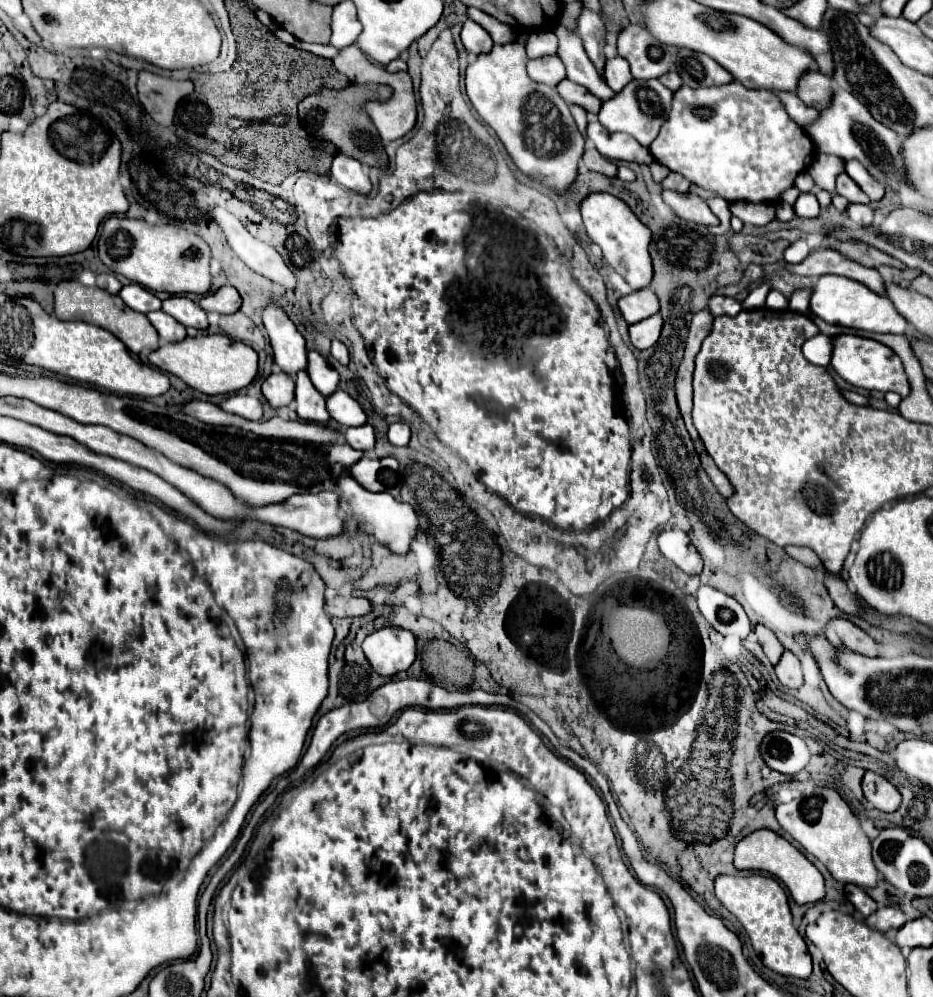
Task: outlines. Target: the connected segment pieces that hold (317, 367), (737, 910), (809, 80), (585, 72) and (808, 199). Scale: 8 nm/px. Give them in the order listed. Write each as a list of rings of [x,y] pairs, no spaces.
[[[307,352],[307,360],[309,360],[307,374],[309,374],[313,386],[315,386],[323,396],[333,394],[333,390],[335,390],[337,384],[339,384],[339,374],[337,374],[337,370],[331,368],[329,362],[327,362],[319,352]]]
[[[717,876],[715,878],[715,894],[721,904],[741,922],[753,950],[761,956],[763,964],[783,976],[793,978],[809,978],[811,974],[811,956],[807,952],[805,940],[799,936],[793,926],[787,894],[775,878],[769,876]]]
[[[809,70],[799,80],[797,96],[815,110],[823,110],[823,106],[831,102],[831,94],[833,94],[833,78],[819,70]]]
[[[557,26],[555,28],[555,36],[559,40],[559,50],[557,56],[561,58],[561,62],[565,64],[567,70],[567,78],[575,84],[585,86],[591,94],[595,94],[601,100],[609,100],[613,98],[611,88],[607,86],[607,82],[597,74],[595,66],[591,64],[591,60],[585,54],[583,42],[581,38],[567,30],[565,26]]]
[[[801,194],[793,204],[795,216],[799,218],[817,218],[819,216],[819,202],[815,194]]]

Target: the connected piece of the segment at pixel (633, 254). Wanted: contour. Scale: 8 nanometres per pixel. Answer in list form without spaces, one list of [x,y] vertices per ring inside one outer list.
[[[605,192],[587,196],[581,202],[581,214],[583,224],[587,228],[587,236],[603,250],[603,260],[611,268],[615,268],[615,272],[619,272],[633,290],[647,288],[653,274],[653,264],[647,250],[651,242],[651,230],[647,230],[647,226],[639,222],[639,218],[623,200]]]

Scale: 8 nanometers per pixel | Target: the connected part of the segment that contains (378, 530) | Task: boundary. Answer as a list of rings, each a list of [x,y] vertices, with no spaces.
[[[345,472],[339,478],[337,486],[341,490],[341,508],[343,508],[343,512],[349,514],[351,518],[355,518],[355,522],[361,530],[375,536],[377,542],[387,546],[389,550],[395,550],[395,554],[407,554],[407,550],[411,548],[409,544],[415,540],[417,530],[419,530],[417,514],[409,504],[395,500],[391,494],[375,494],[375,492],[365,490],[363,486],[359,486],[359,482],[355,482],[349,476],[349,472]]]

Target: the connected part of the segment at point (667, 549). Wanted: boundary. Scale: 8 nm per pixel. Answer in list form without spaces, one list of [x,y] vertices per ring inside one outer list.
[[[661,530],[657,534],[657,546],[661,554],[671,560],[685,574],[699,574],[703,568],[703,560],[695,546],[689,542],[689,536],[683,530]]]

